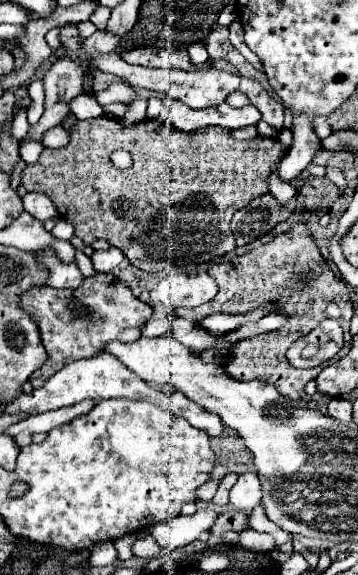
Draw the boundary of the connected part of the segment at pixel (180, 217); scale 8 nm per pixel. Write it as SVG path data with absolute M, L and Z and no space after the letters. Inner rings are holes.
M102 115L102 117L96 117L96 119L78 121L72 127L72 131L70 131L70 143L68 143L68 147L64 147L64 149L44 149L42 155L40 155L40 159L38 159L38 163L28 165L24 169L24 173L22 173L22 185L28 191L36 191L36 193L48 195L54 201L60 217L64 217L66 221L74 223L74 235L78 235L86 245L90 245L94 239L106 239L110 245L118 247L134 267L138 267L142 271L148 271L148 273L150 271L162 271L162 269L182 269L186 273L196 273L196 271L206 271L206 267L214 259L218 259L218 257L222 257L222 255L226 255L226 253L230 253L230 251L236 249L236 243L234 243L234 237L232 237L232 231L230 231L232 215L238 209L244 209L254 197L260 197L260 195L264 195L264 193L270 191L268 189L268 177L270 177L274 165L276 165L276 161L284 153L286 153L286 147L278 139L256 137L256 139L248 139L248 141L236 141L230 135L230 131L226 131L222 127L208 127L206 131L196 131L196 133L186 135L182 131L174 131L172 127L168 127L168 125L164 125L164 123L156 121L156 119L140 121L140 123L136 123L136 127L126 129L126 127L120 125L118 119ZM116 149L126 149L126 151L132 153L134 165L130 169L118 171L116 167L112 167L110 153L116 151Z

